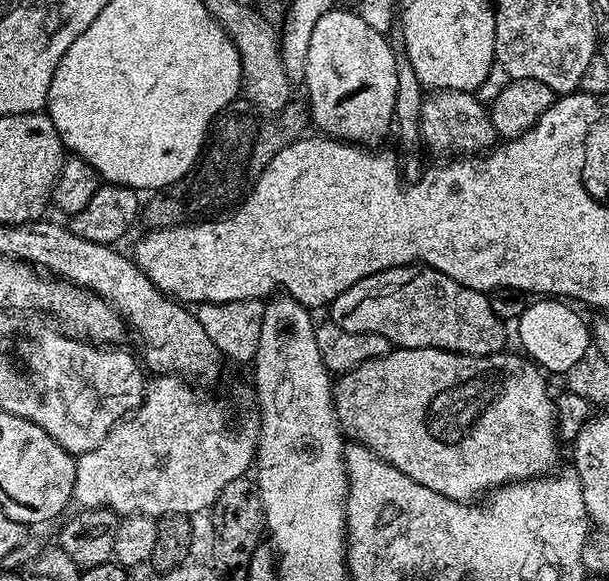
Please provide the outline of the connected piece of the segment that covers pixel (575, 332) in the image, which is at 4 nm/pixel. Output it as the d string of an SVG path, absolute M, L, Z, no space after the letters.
M536 300L533 304L525 305L522 316L518 319L520 326L520 346L527 357L531 358L541 371L549 375L564 376L590 349L590 326L580 319L576 310L571 310L569 303L564 300Z

